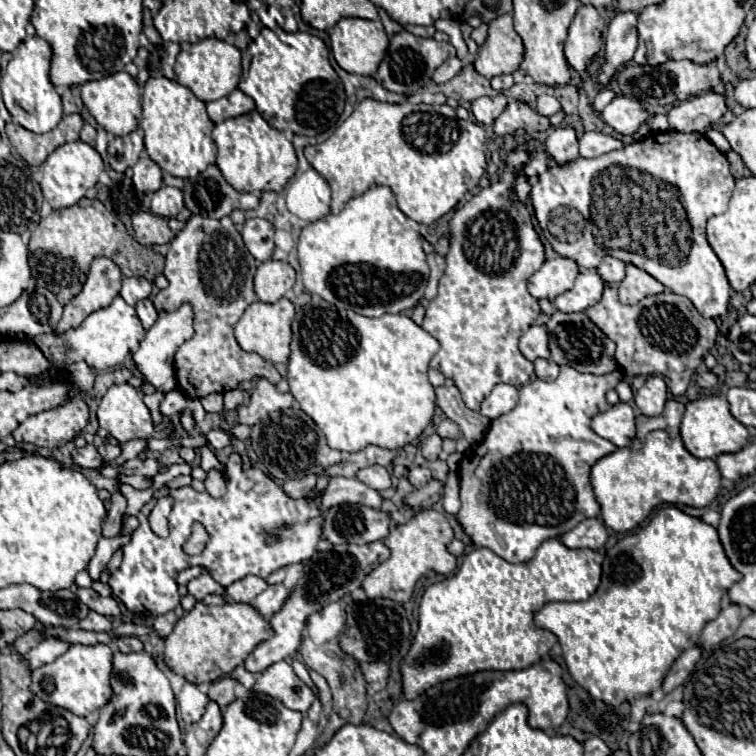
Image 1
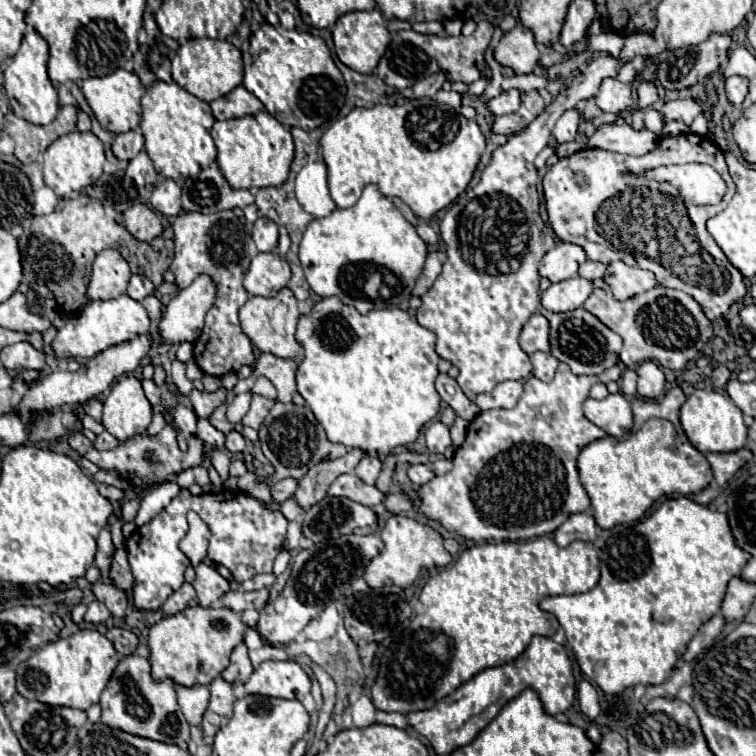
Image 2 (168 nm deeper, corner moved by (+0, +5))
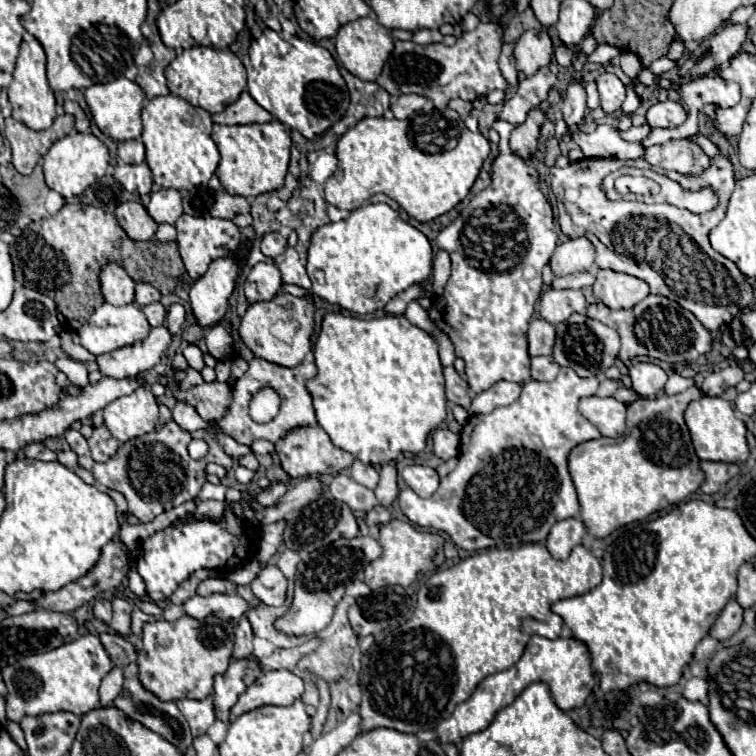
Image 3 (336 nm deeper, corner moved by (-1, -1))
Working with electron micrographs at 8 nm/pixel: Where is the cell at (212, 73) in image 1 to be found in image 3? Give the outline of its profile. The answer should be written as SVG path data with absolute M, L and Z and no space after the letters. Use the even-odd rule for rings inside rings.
M190 47L184 49L166 67L166 85L172 95L178 95L190 105L200 107L214 115L224 111L230 103L234 103L246 89L246 69L242 61L228 49L222 51L212 47Z

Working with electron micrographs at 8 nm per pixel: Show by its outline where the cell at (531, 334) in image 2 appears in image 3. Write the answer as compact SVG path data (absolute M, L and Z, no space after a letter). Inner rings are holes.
M544 319L530 321L528 345L530 345L530 357L552 355L552 347L554 347L554 325L548 323L548 321L544 321Z

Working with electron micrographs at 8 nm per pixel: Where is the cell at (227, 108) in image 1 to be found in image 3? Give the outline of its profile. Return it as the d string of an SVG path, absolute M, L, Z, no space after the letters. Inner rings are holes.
M244 91L236 103L228 105L222 113L212 115L214 123L220 125L248 125L248 123L268 123L274 117L262 109L250 95L248 91Z

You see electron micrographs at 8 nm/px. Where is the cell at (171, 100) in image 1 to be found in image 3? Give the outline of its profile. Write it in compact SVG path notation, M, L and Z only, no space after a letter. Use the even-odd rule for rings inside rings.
M176 95L154 97L142 109L142 143L146 147L146 163L152 171L152 179L162 189L192 189L214 175L220 153L212 141L212 117L200 107L192 107L188 101Z

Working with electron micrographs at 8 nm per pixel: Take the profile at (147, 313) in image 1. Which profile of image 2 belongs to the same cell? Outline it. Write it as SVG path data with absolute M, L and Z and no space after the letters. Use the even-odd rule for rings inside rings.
M155 295L141 299L141 305L147 309L147 313L149 313L149 319L151 319L153 323L155 323L155 321L159 321L159 317L161 317L161 311L163 311L163 305L161 305L161 301L159 301Z

